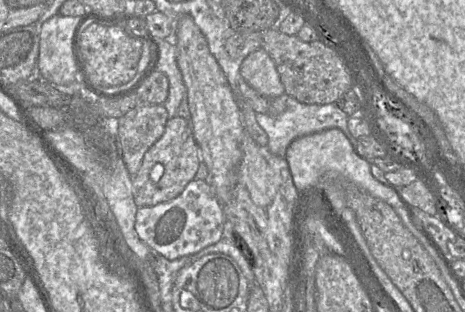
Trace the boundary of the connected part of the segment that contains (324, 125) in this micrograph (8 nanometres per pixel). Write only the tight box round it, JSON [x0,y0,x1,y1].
[256,93,357,157]

